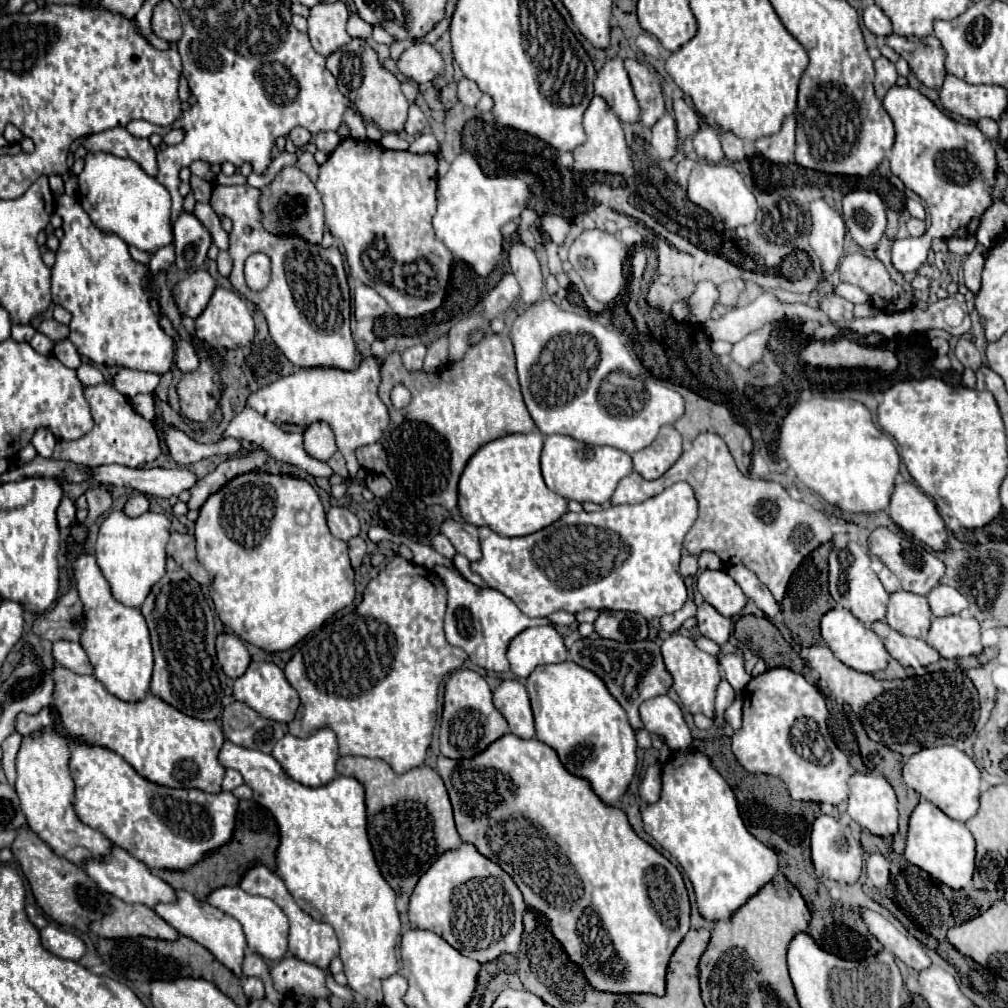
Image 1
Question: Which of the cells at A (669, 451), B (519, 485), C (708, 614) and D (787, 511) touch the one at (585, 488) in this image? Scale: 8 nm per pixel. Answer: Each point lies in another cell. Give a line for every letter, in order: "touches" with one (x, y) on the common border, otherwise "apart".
A: touches (631, 464)
B: touches (542, 474)
C: apart
D: touches (617, 484)

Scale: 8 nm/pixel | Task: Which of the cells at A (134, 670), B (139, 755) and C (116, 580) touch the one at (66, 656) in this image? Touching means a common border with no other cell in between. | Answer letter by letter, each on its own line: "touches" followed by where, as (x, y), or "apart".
A: touches (88, 657)
B: touches (72, 670)
C: apart

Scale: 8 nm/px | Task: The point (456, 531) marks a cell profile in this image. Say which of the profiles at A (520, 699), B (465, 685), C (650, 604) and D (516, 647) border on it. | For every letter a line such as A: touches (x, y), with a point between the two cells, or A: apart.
A: apart
B: apart
C: touches (480, 547)
D: apart

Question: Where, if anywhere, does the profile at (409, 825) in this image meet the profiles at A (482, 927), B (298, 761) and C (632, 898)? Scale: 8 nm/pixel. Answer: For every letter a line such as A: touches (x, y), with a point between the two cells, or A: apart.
A: touches (424, 873)
B: touches (335, 766)
C: touches (450, 803)

